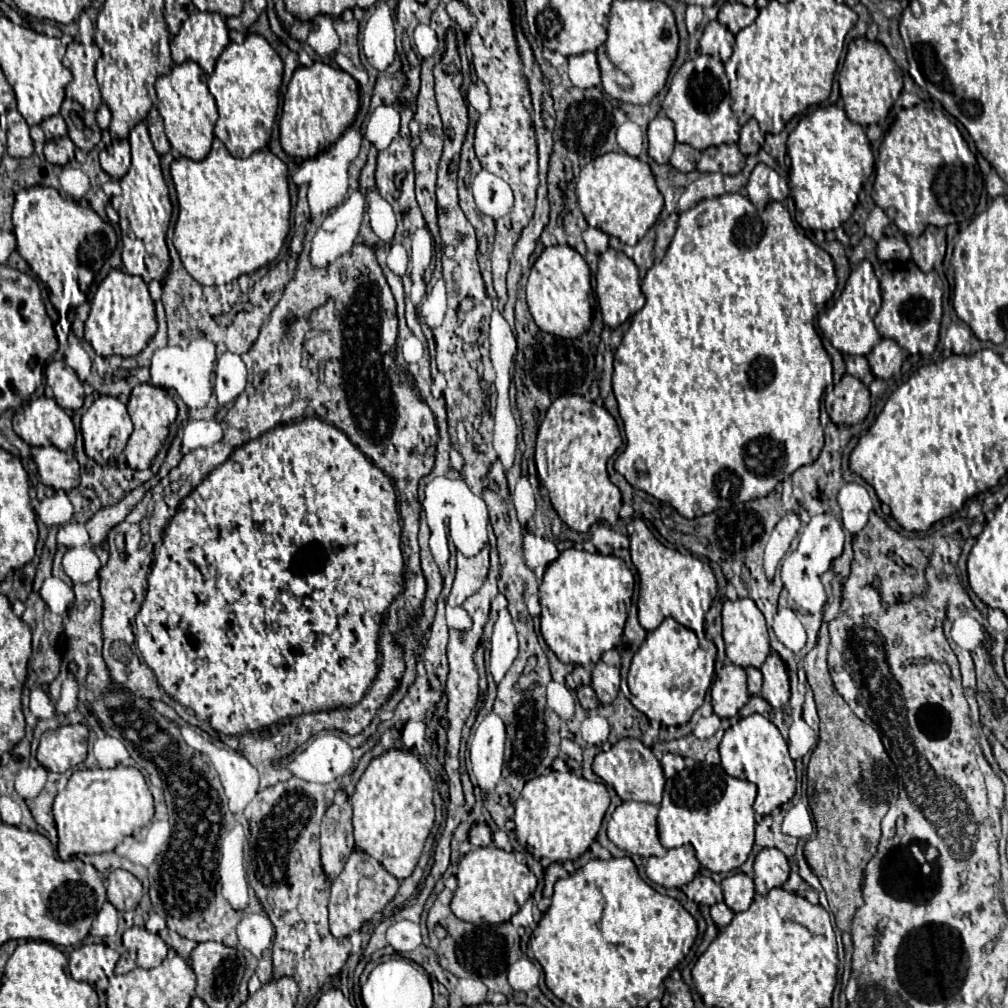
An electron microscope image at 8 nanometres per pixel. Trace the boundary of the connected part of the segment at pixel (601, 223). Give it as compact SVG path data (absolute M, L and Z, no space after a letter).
M608 152L588 162L578 176L576 196L588 226L606 232L628 246L634 246L648 232L664 208L664 198L656 188L650 166L624 152Z

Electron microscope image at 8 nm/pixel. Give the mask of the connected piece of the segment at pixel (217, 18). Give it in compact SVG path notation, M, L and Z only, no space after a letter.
M196 12L182 23L180 34L172 38L172 60L174 64L194 60L206 74L212 74L218 56L228 44L224 18L220 14Z

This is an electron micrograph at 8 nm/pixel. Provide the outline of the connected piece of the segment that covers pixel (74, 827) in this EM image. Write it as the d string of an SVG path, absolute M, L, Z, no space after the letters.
M116 766L112 770L78 770L66 788L54 799L54 820L58 828L58 856L62 860L82 854L112 852L126 836L146 826L154 816L150 788L136 768Z

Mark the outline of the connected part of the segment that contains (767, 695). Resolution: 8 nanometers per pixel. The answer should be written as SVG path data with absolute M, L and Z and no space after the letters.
M772 652L766 662L762 664L762 674L764 674L764 686L762 686L762 698L774 708L782 708L790 700L790 682L786 674L786 666L780 660L776 652Z

